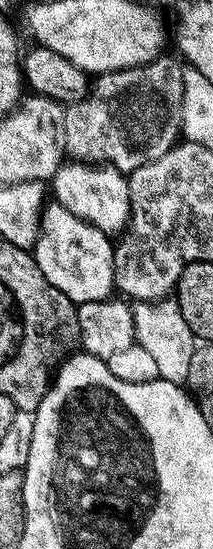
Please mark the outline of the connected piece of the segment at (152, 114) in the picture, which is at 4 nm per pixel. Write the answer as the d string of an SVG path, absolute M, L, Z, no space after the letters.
M162 55L155 58L153 61L149 61L145 65L136 65L130 69L124 69L123 71L111 71L110 73L100 74L100 76L90 84L85 96L82 97L81 100L64 106L65 118L63 119L63 123L59 126L64 152L74 161L114 165L119 172L126 175L134 173L139 167L143 167L143 163L154 161L163 155L167 155L167 151L178 144L179 138L182 136L181 104L183 103L183 81L181 79L181 70L182 66L180 64L176 65L168 55Z

